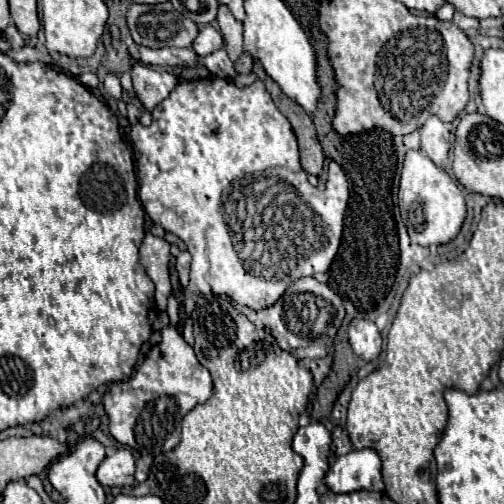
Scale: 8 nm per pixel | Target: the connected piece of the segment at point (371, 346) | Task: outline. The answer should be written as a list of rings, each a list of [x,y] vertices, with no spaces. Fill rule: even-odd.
[[[352,320],[348,326],[348,340],[354,352],[364,360],[376,358],[382,350],[382,338],[372,320]]]

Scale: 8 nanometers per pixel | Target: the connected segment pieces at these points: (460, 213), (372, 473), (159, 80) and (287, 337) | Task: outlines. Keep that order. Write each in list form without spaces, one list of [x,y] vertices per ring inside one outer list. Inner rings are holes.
[[[410,150],[404,158],[398,188],[398,208],[402,214],[402,222],[408,228],[410,240],[420,246],[450,242],[458,234],[466,216],[464,196],[456,182],[444,172],[444,168],[438,168],[420,150]]]
[[[364,448],[340,456],[326,472],[324,484],[334,492],[344,492],[344,494],[356,490],[384,492],[378,454],[372,448]]]
[[[134,64],[132,82],[134,82],[136,98],[142,102],[146,112],[152,112],[154,106],[160,104],[174,88],[176,76],[170,72],[156,72],[156,70],[150,70],[148,66]]]
[[[300,278],[296,284],[284,292],[284,296],[270,308],[258,310],[258,320],[270,328],[272,336],[282,350],[292,352],[298,360],[302,358],[320,358],[332,346],[332,340],[338,332],[338,324],[344,318],[344,306],[336,292],[314,278]]]

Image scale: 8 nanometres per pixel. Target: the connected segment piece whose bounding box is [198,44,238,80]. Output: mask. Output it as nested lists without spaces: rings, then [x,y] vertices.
[[[226,44],[220,50],[216,50],[216,52],[208,54],[208,56],[200,57],[198,62],[204,64],[214,76],[220,76],[220,78],[230,78],[232,80],[238,74],[234,70],[234,64],[230,62],[230,58],[226,54]]]

